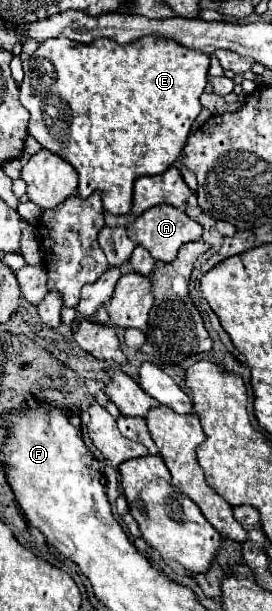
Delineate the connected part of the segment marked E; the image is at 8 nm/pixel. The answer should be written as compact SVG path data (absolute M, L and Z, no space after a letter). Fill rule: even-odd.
M144 36L142 40L130 42L130 44L118 44L110 38L96 38L92 44L72 44L68 38L52 38L40 44L40 48L28 58L24 60L24 80L20 84L20 102L22 106L30 112L30 134L42 144L42 148L60 154L64 160L68 160L78 176L80 176L80 184L78 184L78 196L80 198L88 198L92 192L100 192L102 194L102 202L104 208L112 214L128 214L132 210L132 188L134 188L134 180L138 176L144 174L160 174L166 168L170 168L178 156L182 154L184 146L186 146L186 138L190 134L190 128L196 120L196 116L200 114L200 96L206 88L206 76L208 76L208 64L210 58L202 52L184 48L180 44L176 44L174 40L166 40L166 38L158 38L158 36ZM50 62L54 64L54 76L50 82Z

